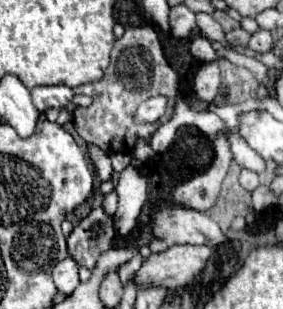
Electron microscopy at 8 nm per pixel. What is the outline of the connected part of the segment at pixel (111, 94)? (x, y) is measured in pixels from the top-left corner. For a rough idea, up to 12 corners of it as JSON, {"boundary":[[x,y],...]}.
{"boundary":[[126,27],[104,77],[72,91],[90,95],[74,127],[106,153],[130,153],[142,101],[180,87],[156,31]]}

